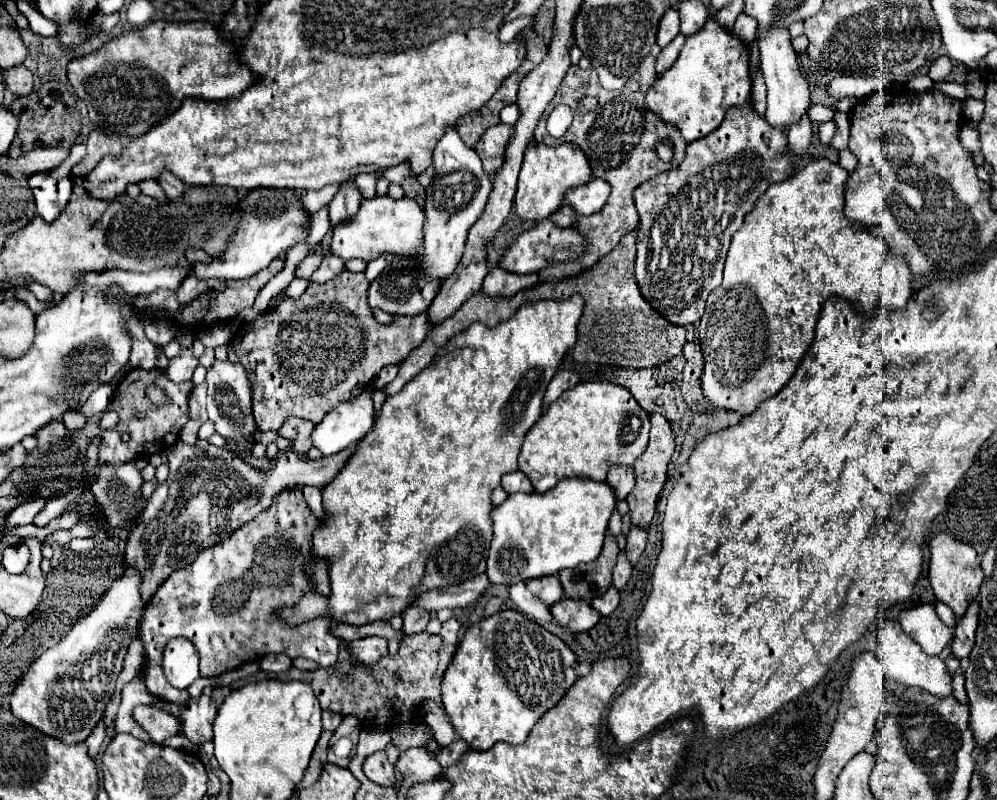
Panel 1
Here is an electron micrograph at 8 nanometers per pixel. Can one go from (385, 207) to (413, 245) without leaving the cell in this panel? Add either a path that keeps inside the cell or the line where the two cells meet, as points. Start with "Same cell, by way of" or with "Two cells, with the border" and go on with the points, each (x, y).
Same cell, by way of (408, 244)

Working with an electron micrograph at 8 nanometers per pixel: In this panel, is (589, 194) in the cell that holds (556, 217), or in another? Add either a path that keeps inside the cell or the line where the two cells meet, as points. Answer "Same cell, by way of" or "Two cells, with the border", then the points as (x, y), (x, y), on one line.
Two cells, with the border (562, 203), (570, 207), (570, 209), (573, 209), (574, 213), (578, 215), (578, 217)

